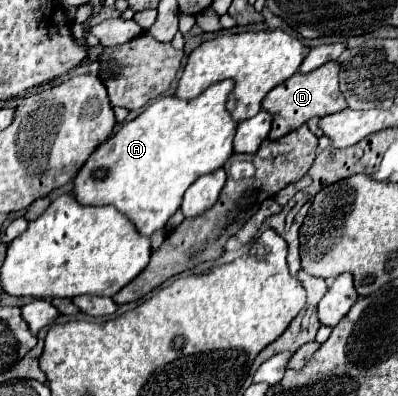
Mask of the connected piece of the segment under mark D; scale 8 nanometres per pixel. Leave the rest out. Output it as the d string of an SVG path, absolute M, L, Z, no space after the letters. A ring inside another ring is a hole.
M328 62L308 74L296 72L292 78L288 78L286 82L282 82L274 90L270 90L266 94L266 98L262 100L262 110L272 114L272 130L270 130L268 138L278 140L284 134L300 128L302 124L306 124L314 116L322 118L322 116L344 110L346 100L344 100L342 92L338 90L338 72L340 72L340 66L336 62Z

